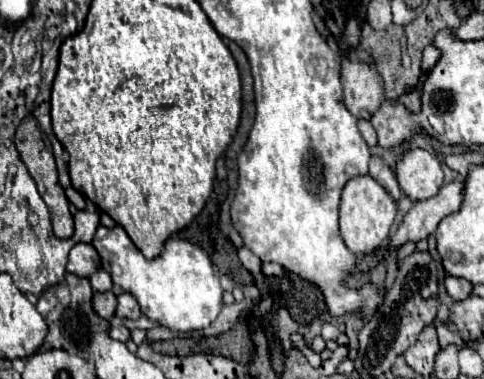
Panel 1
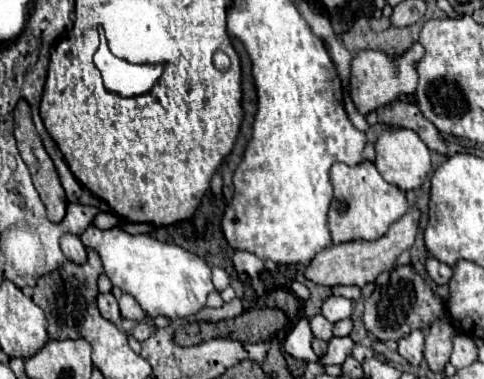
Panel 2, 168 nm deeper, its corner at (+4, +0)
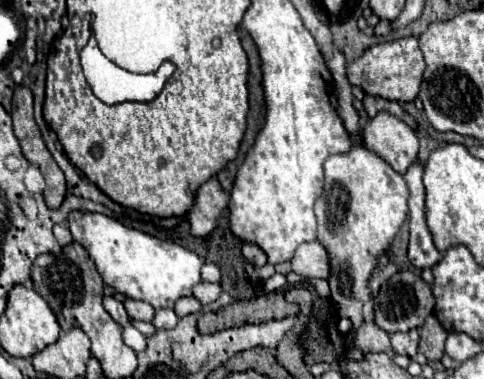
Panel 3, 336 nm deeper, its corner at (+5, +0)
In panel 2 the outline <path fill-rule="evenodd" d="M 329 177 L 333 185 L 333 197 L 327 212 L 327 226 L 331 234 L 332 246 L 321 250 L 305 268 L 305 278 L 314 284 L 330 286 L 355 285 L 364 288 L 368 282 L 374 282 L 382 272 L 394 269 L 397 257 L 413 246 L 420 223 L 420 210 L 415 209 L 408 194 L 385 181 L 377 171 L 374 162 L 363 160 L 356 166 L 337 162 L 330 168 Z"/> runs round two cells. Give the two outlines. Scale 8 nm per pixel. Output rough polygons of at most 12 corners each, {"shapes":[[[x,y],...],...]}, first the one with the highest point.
{"shapes":[[[374,162],[330,168],[332,245],[378,240],[412,206]],[[411,206],[378,240],[324,248],[305,278],[364,288],[413,246],[420,210]]]}

